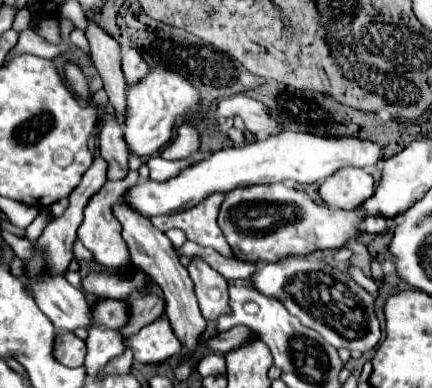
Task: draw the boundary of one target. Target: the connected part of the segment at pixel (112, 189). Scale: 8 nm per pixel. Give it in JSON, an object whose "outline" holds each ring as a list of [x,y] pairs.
{"outline":[[[130,172],[130,176],[126,180],[118,180],[118,182],[106,182],[102,186],[102,190],[92,196],[92,200],[88,202],[86,210],[84,210],[84,222],[82,226],[78,228],[78,240],[92,252],[94,256],[94,262],[98,262],[100,266],[112,270],[112,268],[122,268],[130,262],[130,256],[126,252],[126,242],[122,240],[122,234],[120,234],[120,228],[118,228],[118,222],[114,220],[114,214],[112,214],[112,204],[118,202],[122,198],[122,194],[134,186],[138,182],[138,172]]]}

